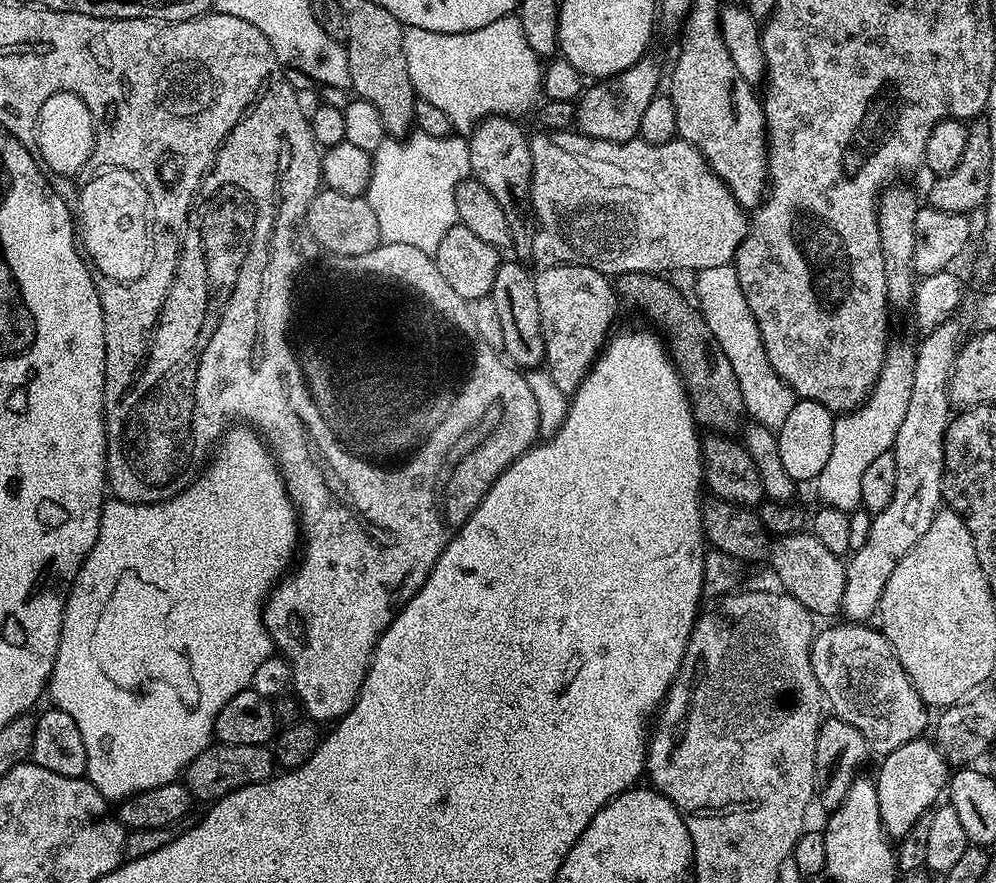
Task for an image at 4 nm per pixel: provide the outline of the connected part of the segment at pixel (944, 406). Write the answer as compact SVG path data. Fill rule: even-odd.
M955 319L923 337L920 345L915 345L913 362L914 386L910 386L910 406L906 406L906 418L898 426L896 443L891 451L896 467L894 478L894 498L886 510L872 517L870 535L866 546L855 549L847 557L844 573L846 590L840 603L840 612L848 622L864 622L867 616L880 607L882 590L894 566L930 530L937 512L942 507L942 481L944 480L944 435L950 419L948 383L952 377L952 367L960 353L962 335Z

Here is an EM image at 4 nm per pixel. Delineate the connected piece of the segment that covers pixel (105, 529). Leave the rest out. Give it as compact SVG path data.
M235 427L227 429L210 463L196 477L196 481L174 498L165 500L163 504L131 504L115 498L105 499L104 509L100 511L98 538L90 554L86 554L64 603L60 645L46 692L49 697L52 695L51 703L55 707L74 718L82 734L82 743L86 746L86 779L109 802L126 800L136 792L154 790L154 786L166 786L179 781L190 762L194 762L194 758L198 758L198 754L202 754L202 750L213 743L218 710L222 710L222 706L226 706L234 694L252 687L254 670L258 670L260 663L266 662L266 658L274 654L272 639L264 625L264 602L285 575L284 567L291 562L292 551L295 548L297 551L298 509L288 494L277 457L265 437L251 427Z

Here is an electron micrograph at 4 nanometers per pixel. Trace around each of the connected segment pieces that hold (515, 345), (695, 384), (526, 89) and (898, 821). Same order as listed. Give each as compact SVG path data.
M505 259L494 274L494 286L490 293L494 310L502 321L503 355L517 369L536 370L544 364L544 335L542 334L542 314L538 314L538 290L536 277L527 272L516 260Z
M631 272L619 277L614 287L623 303L625 300L630 307L641 308L663 333L669 355L688 390L688 401L692 403L692 415L696 417L697 425L704 427L705 424L716 434L739 433L746 413L734 369L711 334L702 313L668 280L671 279L651 272Z
M519 15L503 16L498 22L490 22L490 26L482 26L482 30L470 30L469 32L435 32L434 30L422 30L421 28L404 29L404 49L406 50L406 66L410 70L410 82L414 86L419 99L430 102L430 106L438 106L446 118L452 120L453 129L460 134L471 133L480 121L488 116L510 116L520 118L520 115L531 106L537 103L536 95L539 97L542 92L542 60L541 57L530 50L530 42L526 42L526 34L522 34L522 22Z
M928 738L906 742L881 760L884 761L881 762L880 769L874 773L878 790L878 812L884 833L893 841L900 842L916 824L925 819L929 809L941 799L950 779L950 765L945 760L944 753Z

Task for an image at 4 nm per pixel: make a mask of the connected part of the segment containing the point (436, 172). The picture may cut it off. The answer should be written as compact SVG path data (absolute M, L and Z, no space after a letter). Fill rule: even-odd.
M416 130L403 138L385 138L373 155L372 181L366 193L370 210L378 217L381 241L414 246L435 257L446 230L458 223L456 186L469 176L468 142L463 135L432 138ZM436 156L440 156L440 168L436 168Z

